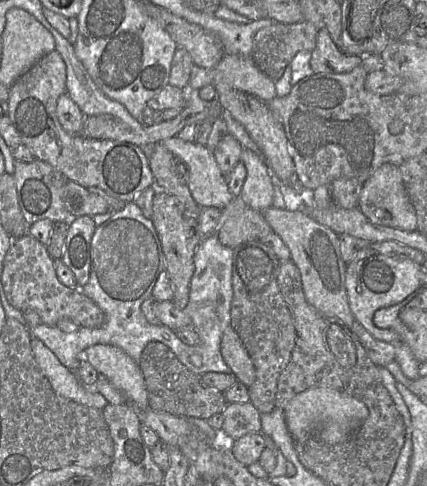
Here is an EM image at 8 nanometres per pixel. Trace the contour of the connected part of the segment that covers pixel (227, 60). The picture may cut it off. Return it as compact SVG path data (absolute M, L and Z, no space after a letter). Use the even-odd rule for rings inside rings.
M225 54L213 68L196 67L188 82L188 91L196 92L206 85L228 85L267 102L276 96L275 82L255 64L252 56Z

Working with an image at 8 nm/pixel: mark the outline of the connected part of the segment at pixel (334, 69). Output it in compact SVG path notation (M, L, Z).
M326 29L317 30L316 46L310 58L314 73L347 73L361 65L361 62L359 56L341 52Z

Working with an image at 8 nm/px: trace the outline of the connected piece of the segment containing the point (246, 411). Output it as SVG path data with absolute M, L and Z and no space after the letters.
M250 401L247 403L228 403L221 414L224 417L221 433L229 442L248 433L261 432L261 413Z

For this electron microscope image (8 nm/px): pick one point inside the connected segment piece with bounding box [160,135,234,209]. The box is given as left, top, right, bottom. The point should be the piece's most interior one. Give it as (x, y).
(208, 186)

